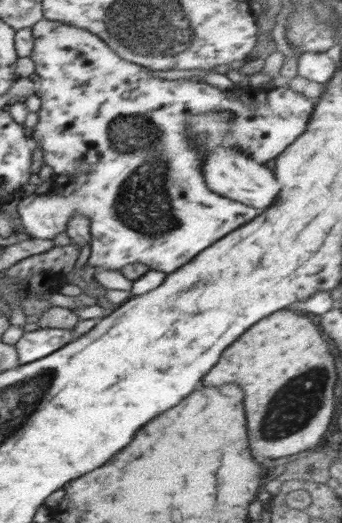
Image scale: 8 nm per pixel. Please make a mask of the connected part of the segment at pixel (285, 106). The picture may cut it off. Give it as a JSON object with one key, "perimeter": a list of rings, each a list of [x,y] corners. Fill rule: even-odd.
{"perimeter":[[[42,18],[38,20],[32,27],[32,36],[34,36],[34,49],[30,53],[29,58],[35,63],[35,73],[40,76],[40,89],[37,95],[41,99],[41,107],[37,111],[38,123],[33,128],[32,138],[40,145],[43,151],[43,165],[52,168],[54,180],[52,188],[44,194],[31,194],[23,196],[17,203],[18,215],[24,226],[24,231],[30,238],[36,239],[54,239],[56,235],[66,231],[70,218],[75,215],[83,215],[89,220],[89,230],[91,233],[90,256],[87,263],[96,268],[110,271],[120,271],[129,263],[143,263],[150,270],[164,271],[164,273],[172,273],[178,267],[182,267],[184,263],[188,263],[192,257],[196,257],[200,251],[204,251],[206,247],[210,247],[210,243],[216,243],[218,239],[222,239],[224,235],[228,235],[230,231],[234,231],[236,227],[252,221],[258,211],[252,207],[246,207],[240,203],[234,203],[230,199],[214,195],[213,191],[206,186],[206,181],[202,177],[202,155],[198,153],[196,147],[192,147],[191,139],[186,135],[186,129],[189,127],[188,119],[192,113],[200,114],[202,112],[228,112],[232,117],[233,131],[223,137],[223,140],[228,140],[235,148],[244,150],[250,154],[254,161],[261,164],[266,164],[270,159],[277,158],[291,143],[294,143],[308,125],[310,116],[314,111],[316,102],[308,99],[301,91],[294,91],[288,85],[279,88],[267,89],[264,94],[256,95],[251,89],[246,89],[243,94],[240,94],[234,89],[220,90],[204,82],[189,80],[190,78],[176,80],[162,80],[162,78],[154,78],[151,76],[151,69],[148,69],[138,63],[132,63],[122,59],[110,46],[102,42],[98,36],[92,31],[86,31],[80,27],[74,27],[68,23],[54,21],[53,19]]]}

